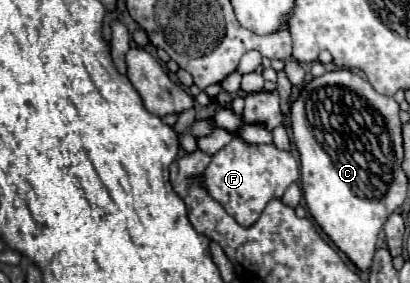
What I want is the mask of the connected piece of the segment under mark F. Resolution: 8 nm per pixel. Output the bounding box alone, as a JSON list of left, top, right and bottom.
[204,138,298,226]

